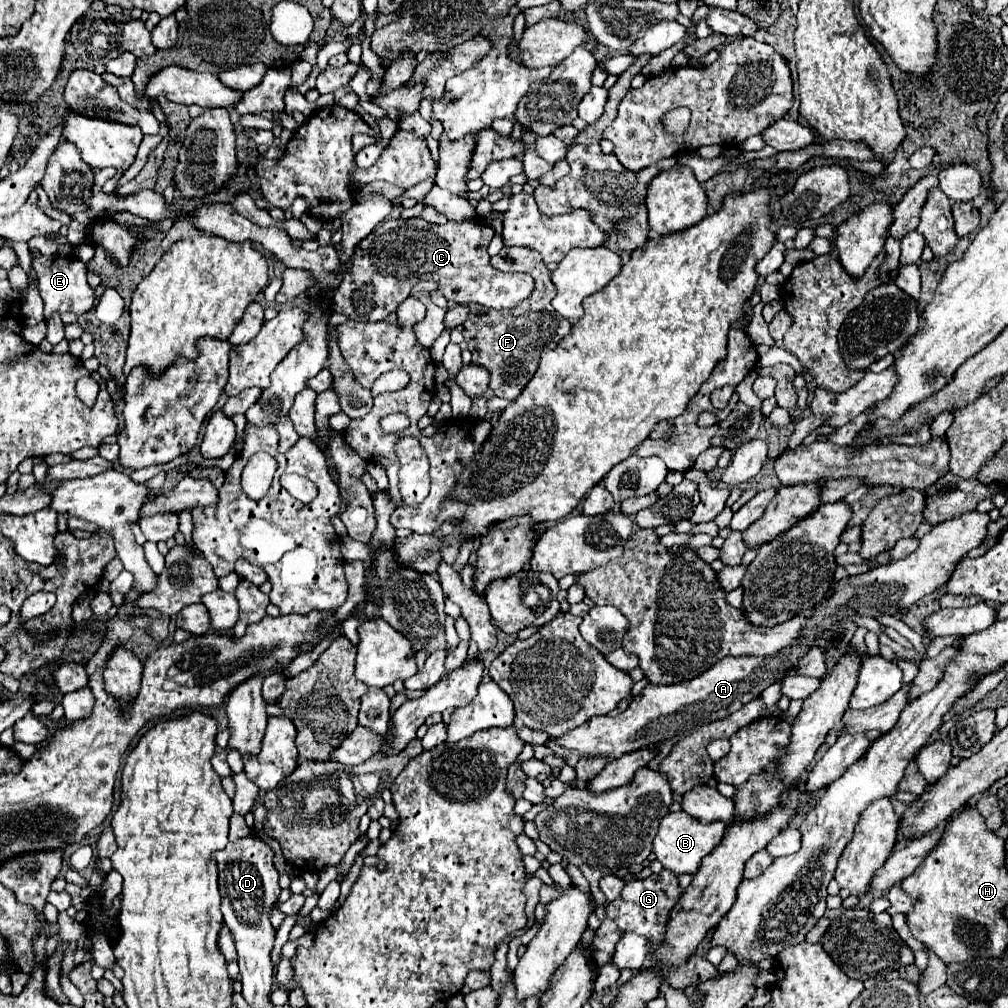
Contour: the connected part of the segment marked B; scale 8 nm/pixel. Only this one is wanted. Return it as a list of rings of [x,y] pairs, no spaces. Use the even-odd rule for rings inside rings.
[[[685,811],[679,813],[667,813],[661,823],[659,823],[659,831],[653,839],[653,853],[657,855],[657,861],[663,865],[663,869],[673,871],[675,875],[681,873],[697,873],[701,859],[705,855],[709,855],[717,843],[723,839],[727,823],[725,821],[713,821],[713,823],[701,823],[699,819],[693,819],[691,815],[687,815]]]

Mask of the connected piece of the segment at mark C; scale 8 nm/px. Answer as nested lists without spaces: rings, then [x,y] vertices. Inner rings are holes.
[[[421,217],[383,221],[355,249],[351,267],[333,293],[333,311],[347,315],[351,321],[383,321],[409,297],[409,291],[419,281],[437,281],[443,295],[459,305],[481,303],[493,309],[511,309],[519,305],[529,295],[529,291],[533,291],[535,282],[527,273],[501,273],[489,265],[487,245],[493,239],[493,235],[495,231],[483,221],[447,221],[445,225],[433,225],[423,221]]]

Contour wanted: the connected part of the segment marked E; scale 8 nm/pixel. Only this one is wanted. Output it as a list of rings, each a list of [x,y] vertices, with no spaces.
[[[53,253],[49,257],[37,255],[33,259],[33,269],[39,275],[39,293],[45,303],[45,315],[63,313],[63,311],[73,311],[77,315],[83,315],[93,307],[95,293],[87,283],[85,263],[81,263],[77,257],[61,255],[61,253]]]

